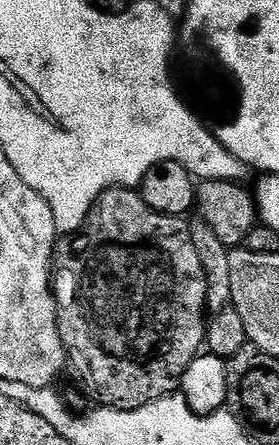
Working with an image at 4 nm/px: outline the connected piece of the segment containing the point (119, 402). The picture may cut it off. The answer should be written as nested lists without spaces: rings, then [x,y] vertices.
[[[108,189],[94,202],[92,210],[88,213],[88,218],[84,221],[84,226],[77,233],[71,234],[69,241],[72,241],[69,245],[61,244],[59,246],[54,257],[56,268],[54,296],[56,298],[56,322],[60,328],[60,338],[64,344],[66,361],[70,369],[73,369],[84,380],[89,395],[96,400],[95,404],[106,409],[118,409],[120,411],[141,409],[158,399],[173,396],[177,392],[178,382],[182,377],[181,370],[186,365],[185,358],[180,358],[176,352],[188,353],[187,355],[195,354],[199,350],[196,348],[199,345],[201,348],[206,341],[205,326],[203,324],[196,325],[192,329],[192,321],[188,318],[187,313],[187,301],[193,301],[194,304],[203,306],[206,295],[204,274],[197,269],[200,260],[192,246],[192,231],[189,222],[184,217],[171,217],[165,213],[154,211],[140,198],[136,189]]]

